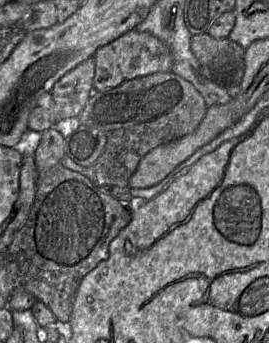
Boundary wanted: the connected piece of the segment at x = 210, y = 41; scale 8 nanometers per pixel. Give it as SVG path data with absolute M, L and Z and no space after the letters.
M207 32L193 35L191 50L202 66L202 74L221 85L232 83L232 74L243 66L245 49L229 38L216 39Z

